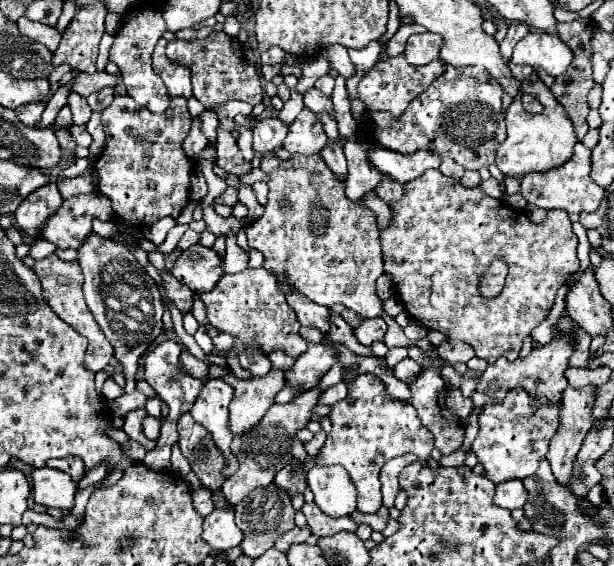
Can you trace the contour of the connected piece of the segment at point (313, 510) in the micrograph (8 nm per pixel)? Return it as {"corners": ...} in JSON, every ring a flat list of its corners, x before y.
{"corners":[[305,503,301,509,307,517,307,523,311,525,313,533,319,537,327,537,327,535,335,535,339,531,357,531,357,523,353,521,351,515,339,517,339,519,331,519,329,515,323,515,323,511,319,511,319,507,315,503]]}

